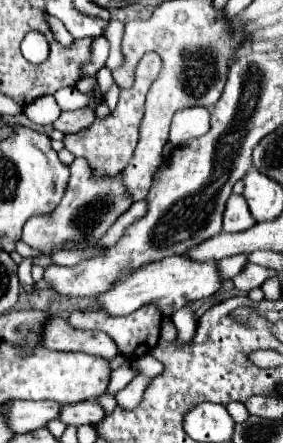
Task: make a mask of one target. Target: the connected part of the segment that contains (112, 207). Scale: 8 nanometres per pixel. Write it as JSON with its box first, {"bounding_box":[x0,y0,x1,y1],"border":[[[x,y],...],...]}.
{"bounding_box":[22,159,134,257],"border":[[[74,159],[74,163],[70,165],[70,183],[60,205],[50,215],[38,215],[26,221],[22,241],[30,247],[40,249],[48,257],[54,251],[60,251],[66,243],[96,245],[132,203],[134,199],[122,183],[122,173],[118,173],[116,177],[94,175],[94,169],[90,167],[90,163],[86,163],[86,159]]]}

